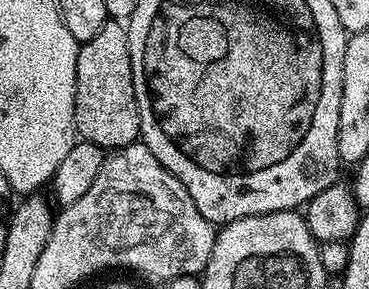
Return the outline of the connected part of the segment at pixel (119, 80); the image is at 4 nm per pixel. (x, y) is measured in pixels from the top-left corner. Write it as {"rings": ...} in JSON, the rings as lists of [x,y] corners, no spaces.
{"rings":[[[110,21],[90,41],[79,44],[77,53],[76,130],[79,138],[105,149],[125,147],[140,139],[140,114],[134,93],[128,29],[123,22]]]}

